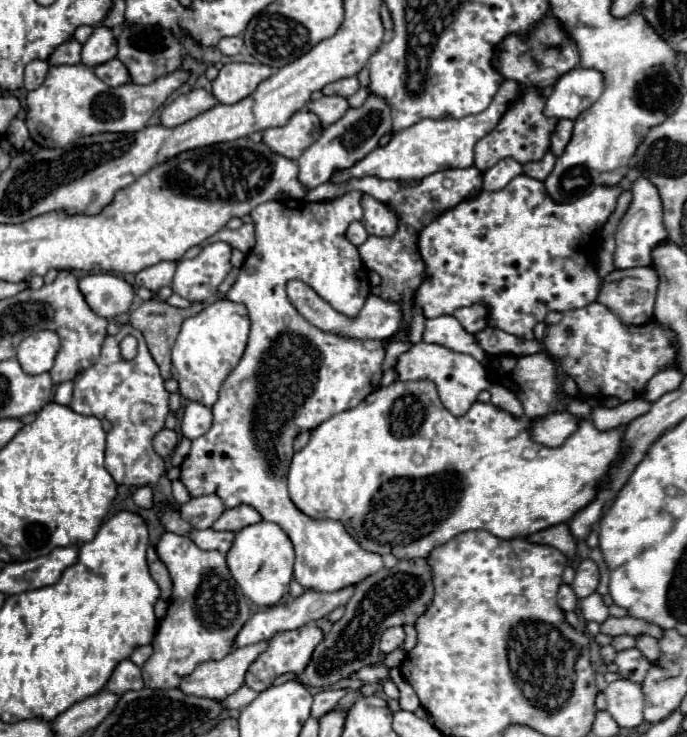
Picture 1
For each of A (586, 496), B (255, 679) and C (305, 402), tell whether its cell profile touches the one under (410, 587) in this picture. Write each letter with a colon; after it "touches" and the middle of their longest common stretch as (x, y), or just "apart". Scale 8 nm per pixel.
A: touches (412, 558)
B: touches (312, 654)
C: touches (368, 576)

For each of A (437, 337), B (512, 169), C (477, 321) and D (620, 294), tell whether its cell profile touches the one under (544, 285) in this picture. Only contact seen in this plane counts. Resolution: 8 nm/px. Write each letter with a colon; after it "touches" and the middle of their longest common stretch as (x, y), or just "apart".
A: touches (439, 315)
B: touches (504, 186)
C: touches (473, 305)
D: touches (597, 290)

